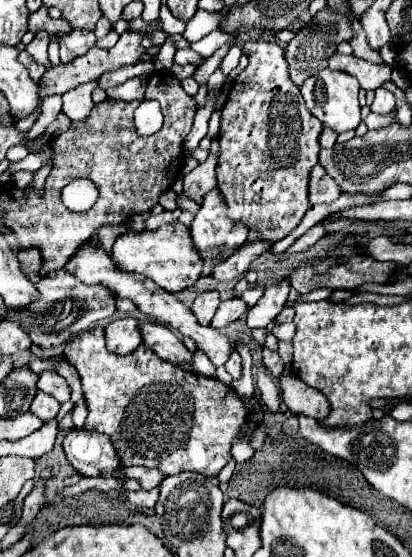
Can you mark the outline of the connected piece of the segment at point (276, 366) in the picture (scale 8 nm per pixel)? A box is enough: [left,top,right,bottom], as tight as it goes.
[263,347,283,377]

